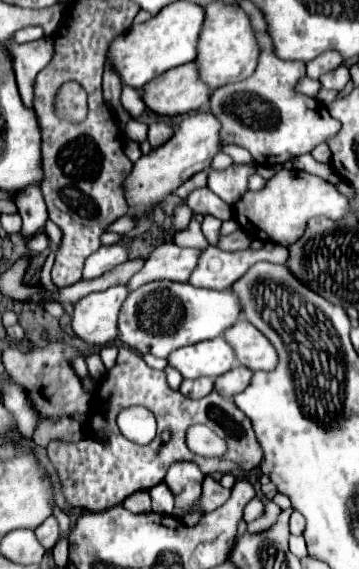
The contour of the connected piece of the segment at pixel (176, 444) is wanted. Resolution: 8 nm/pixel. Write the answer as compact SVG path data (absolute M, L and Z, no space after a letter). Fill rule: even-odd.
M120 347L116 365L108 371L108 379L104 377L102 385L92 395L92 413L88 417L90 429L96 431L98 437L90 437L80 443L60 443L52 441L48 445L48 459L52 461L58 481L62 485L62 493L66 503L72 507L88 509L88 511L104 511L112 505L122 503L128 495L136 491L150 489L164 481L164 475L172 463L190 461L196 463L202 473L230 473L234 469L252 471L262 461L262 447L256 441L250 419L232 403L220 397L216 391L206 395L204 399L186 399L180 391L174 391L166 383L166 373L148 367L140 353ZM100 405L106 405L106 411L100 415ZM132 405L142 405L156 415L158 435L148 445L136 445L124 437L120 437L120 429L116 425L116 415ZM190 425L208 425L220 437L228 441L228 453L220 459L198 459L188 451L184 435Z

